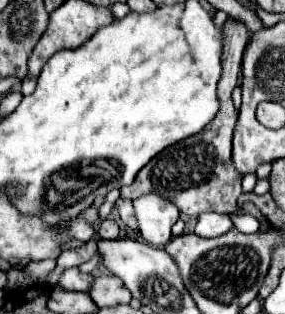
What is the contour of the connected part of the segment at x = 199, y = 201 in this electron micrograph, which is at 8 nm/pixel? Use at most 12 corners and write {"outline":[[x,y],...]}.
{"outline":[[227,19],[221,109],[121,189],[159,193],[187,217],[235,213],[231,93],[249,31]]}

